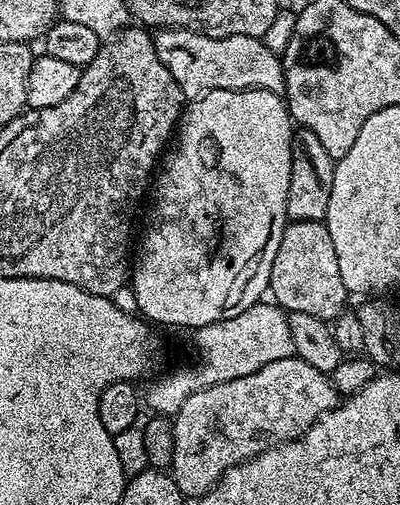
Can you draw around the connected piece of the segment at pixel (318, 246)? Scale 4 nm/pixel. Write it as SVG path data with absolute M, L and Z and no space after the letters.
M287 221L284 232L280 236L280 248L276 248L276 260L272 260L269 293L273 301L283 310L308 312L308 316L316 316L323 320L333 320L347 309L348 291L344 288L344 280L340 280L340 264L336 261L336 248L332 244L332 236L328 236L325 221Z

